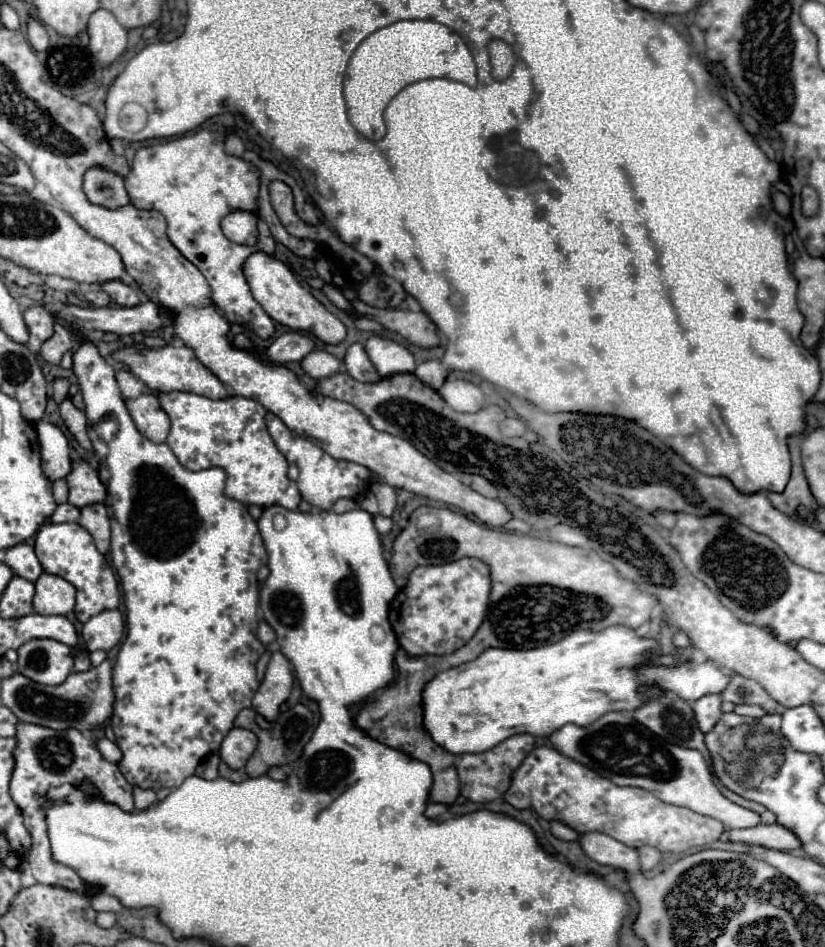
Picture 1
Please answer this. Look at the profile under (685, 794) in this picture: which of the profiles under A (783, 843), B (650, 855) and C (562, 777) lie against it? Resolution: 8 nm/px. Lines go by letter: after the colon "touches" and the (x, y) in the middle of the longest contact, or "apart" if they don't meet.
A: touches (742, 828)
B: apart
C: touches (635, 786)

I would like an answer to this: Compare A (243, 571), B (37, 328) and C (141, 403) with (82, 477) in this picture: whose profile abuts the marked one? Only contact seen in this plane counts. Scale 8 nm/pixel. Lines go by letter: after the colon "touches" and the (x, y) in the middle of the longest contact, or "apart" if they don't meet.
A: touches (103, 485)
B: apart
C: apart

